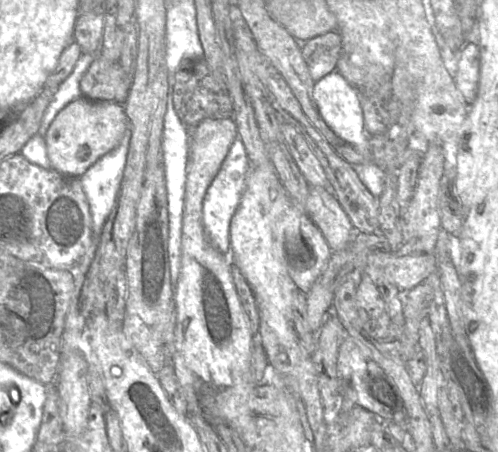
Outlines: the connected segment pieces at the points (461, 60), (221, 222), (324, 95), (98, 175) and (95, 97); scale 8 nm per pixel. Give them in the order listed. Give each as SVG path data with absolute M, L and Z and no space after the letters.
M466 42L458 56L458 68L453 75L457 88L468 105L477 97L480 78L480 49L478 44Z
M238 136L223 162L217 176L207 190L203 202L203 225L210 243L222 254L230 256L230 224L237 211L245 188L251 163L242 139Z
M336 69L315 83L313 96L321 117L341 139L360 152L370 152L361 95L355 86L351 85Z
M128 124L119 145L102 156L80 177L90 208L93 233L99 239L119 196L131 137L132 130Z
M97 57L81 78L81 98L93 102L124 105L131 88L131 79L119 62Z

